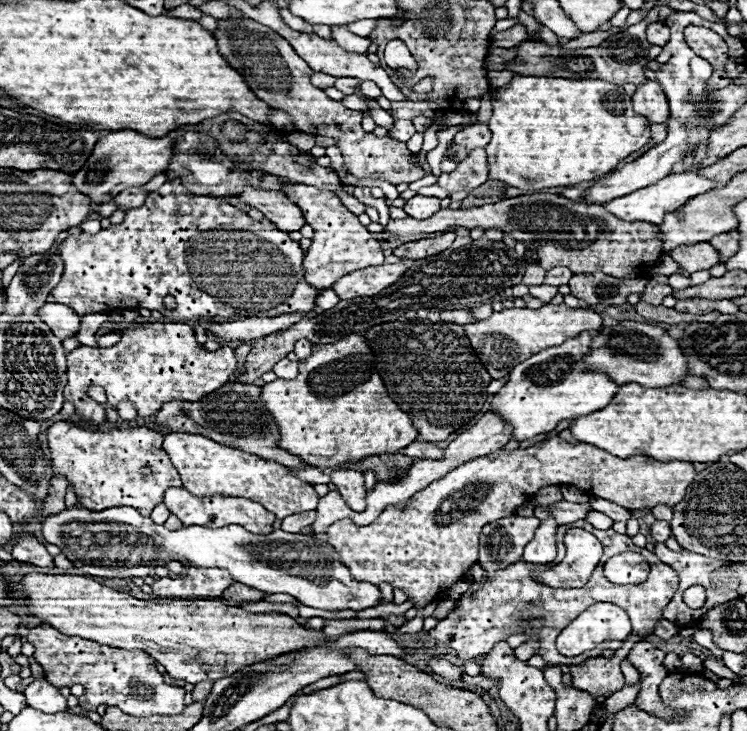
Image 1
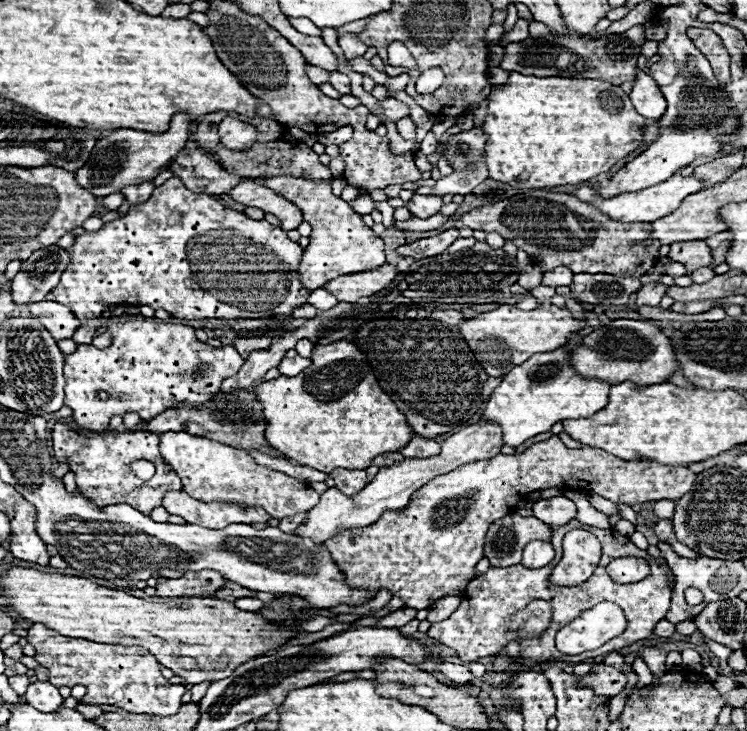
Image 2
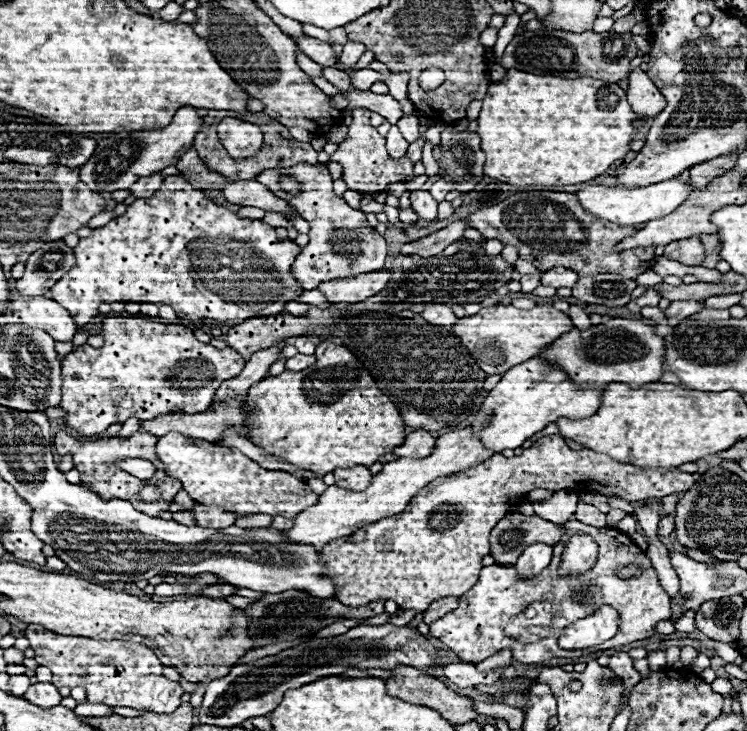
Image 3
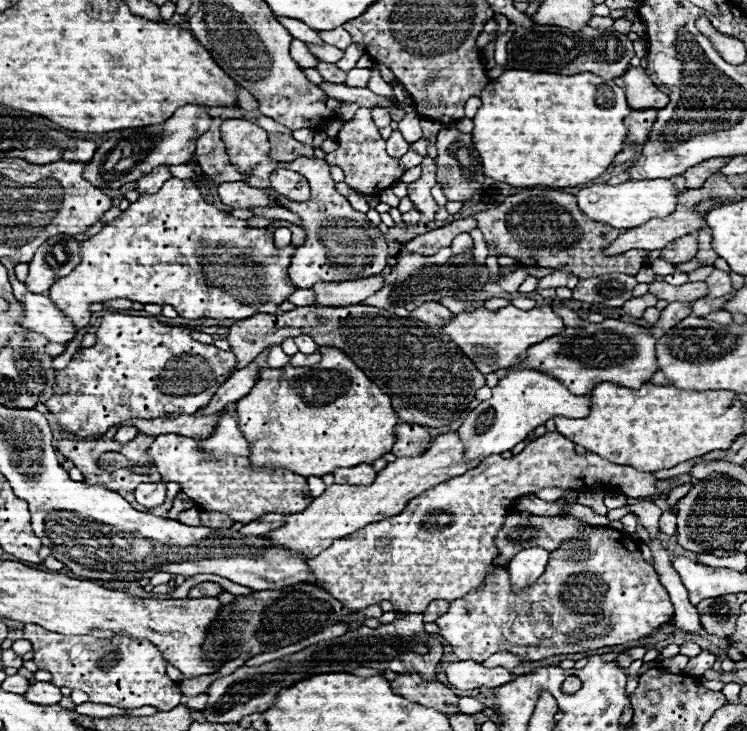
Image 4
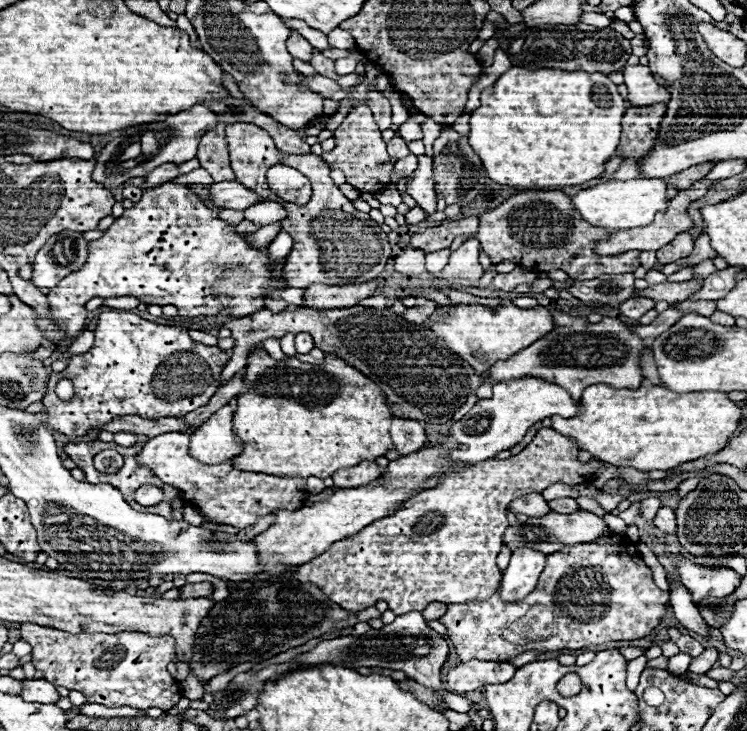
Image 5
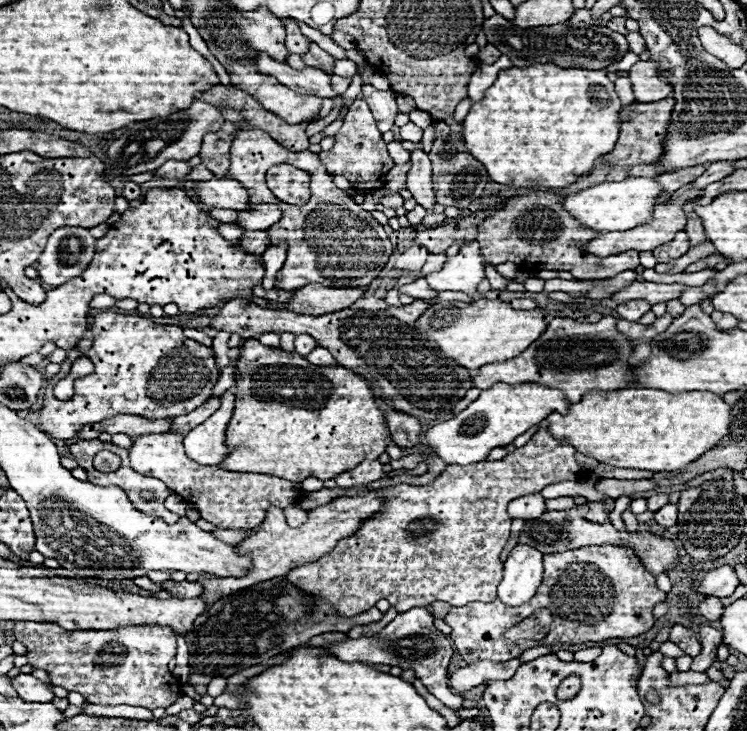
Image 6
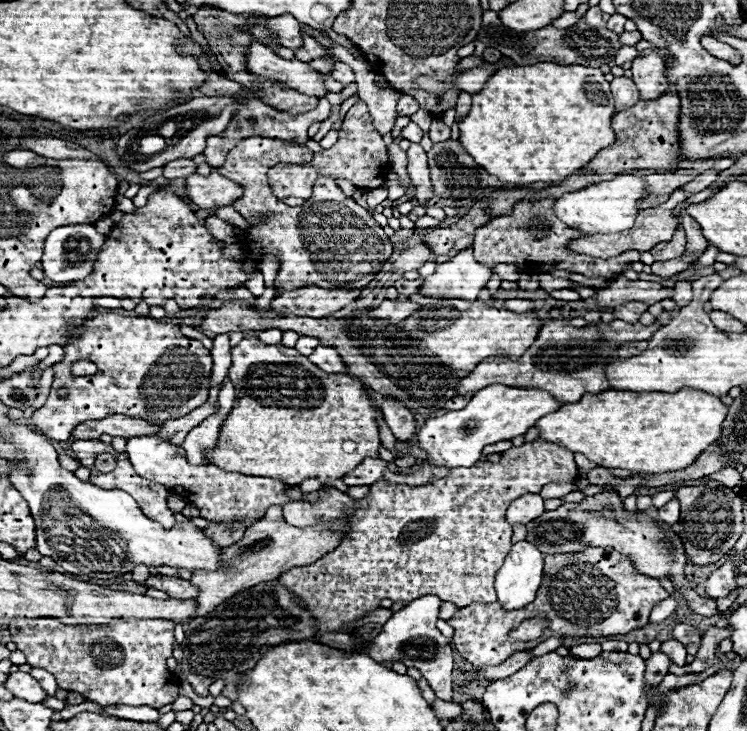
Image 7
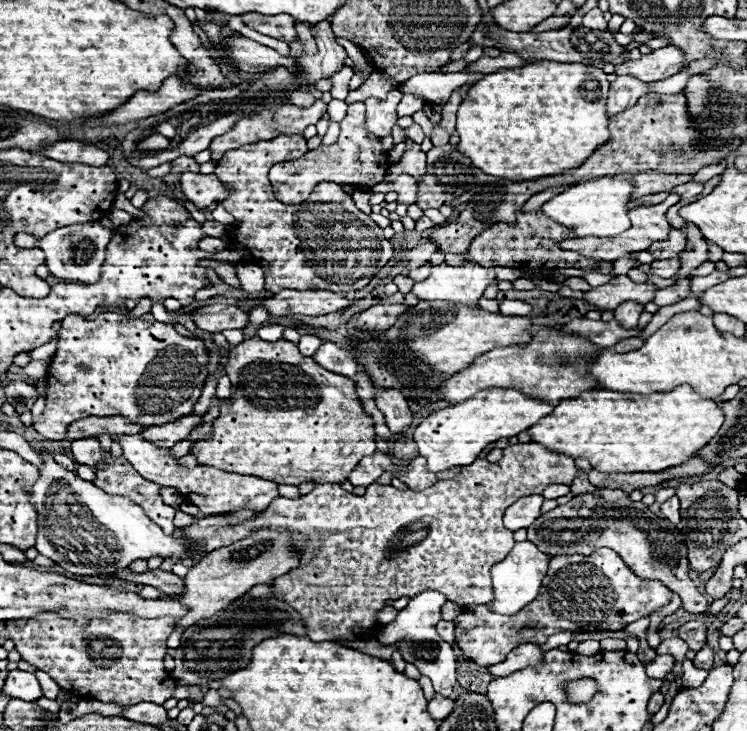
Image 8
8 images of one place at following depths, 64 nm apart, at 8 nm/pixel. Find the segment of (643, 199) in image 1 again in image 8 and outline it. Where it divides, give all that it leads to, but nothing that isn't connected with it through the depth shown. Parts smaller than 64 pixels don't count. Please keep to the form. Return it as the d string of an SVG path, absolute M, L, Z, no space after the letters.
M600 178L600 180L586 180L582 184L574 184L570 186L566 192L554 196L552 200L548 200L542 210L546 216L554 218L556 222L560 222L562 226L570 228L578 238L584 236L616 236L624 230L628 230L630 226L630 218L628 218L628 202L632 200L632 182L630 178Z

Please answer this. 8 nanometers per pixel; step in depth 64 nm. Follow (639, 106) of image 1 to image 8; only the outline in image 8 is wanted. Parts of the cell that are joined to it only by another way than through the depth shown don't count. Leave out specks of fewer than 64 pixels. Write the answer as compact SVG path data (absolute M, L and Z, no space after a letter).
M664 46L658 50L652 50L646 56L640 56L636 60L628 60L624 64L618 64L614 74L618 76L634 76L646 84L664 80L680 70L684 62L684 52L676 46Z

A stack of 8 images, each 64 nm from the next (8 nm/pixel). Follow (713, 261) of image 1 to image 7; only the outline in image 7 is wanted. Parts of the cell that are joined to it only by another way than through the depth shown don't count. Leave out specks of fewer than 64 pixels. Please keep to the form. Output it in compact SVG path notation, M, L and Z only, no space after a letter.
M676 230L674 238L670 242L662 242L662 244L654 246L650 252L656 258L656 262L666 262L666 260L682 256L684 246L686 246L686 234L684 234L684 230Z

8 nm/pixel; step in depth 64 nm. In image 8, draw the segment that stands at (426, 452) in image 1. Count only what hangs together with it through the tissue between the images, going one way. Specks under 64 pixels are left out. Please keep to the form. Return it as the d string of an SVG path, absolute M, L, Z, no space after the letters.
M378 388L376 406L382 410L386 424L394 434L406 434L412 424L412 412L408 408L406 398L398 390Z

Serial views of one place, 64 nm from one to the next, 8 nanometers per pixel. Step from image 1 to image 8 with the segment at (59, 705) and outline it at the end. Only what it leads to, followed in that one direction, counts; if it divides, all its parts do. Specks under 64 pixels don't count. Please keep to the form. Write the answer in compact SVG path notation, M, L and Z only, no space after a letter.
M10 670L10 676L4 682L4 692L12 698L24 698L30 702L36 702L42 698L42 688L36 680L36 676L24 676L22 670Z

